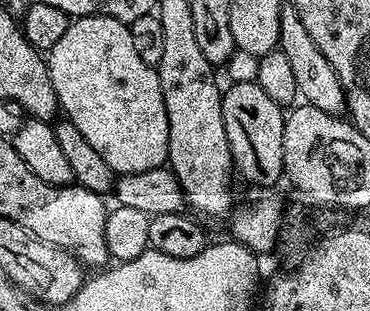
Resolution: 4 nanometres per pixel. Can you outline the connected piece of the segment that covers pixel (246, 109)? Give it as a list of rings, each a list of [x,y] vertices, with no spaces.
[[[254,82],[249,84],[232,83],[231,89],[223,92],[223,117],[225,118],[225,134],[229,138],[231,161],[235,164],[235,172],[243,175],[251,184],[260,184],[263,188],[271,188],[283,175],[283,122],[284,109],[261,86]]]

